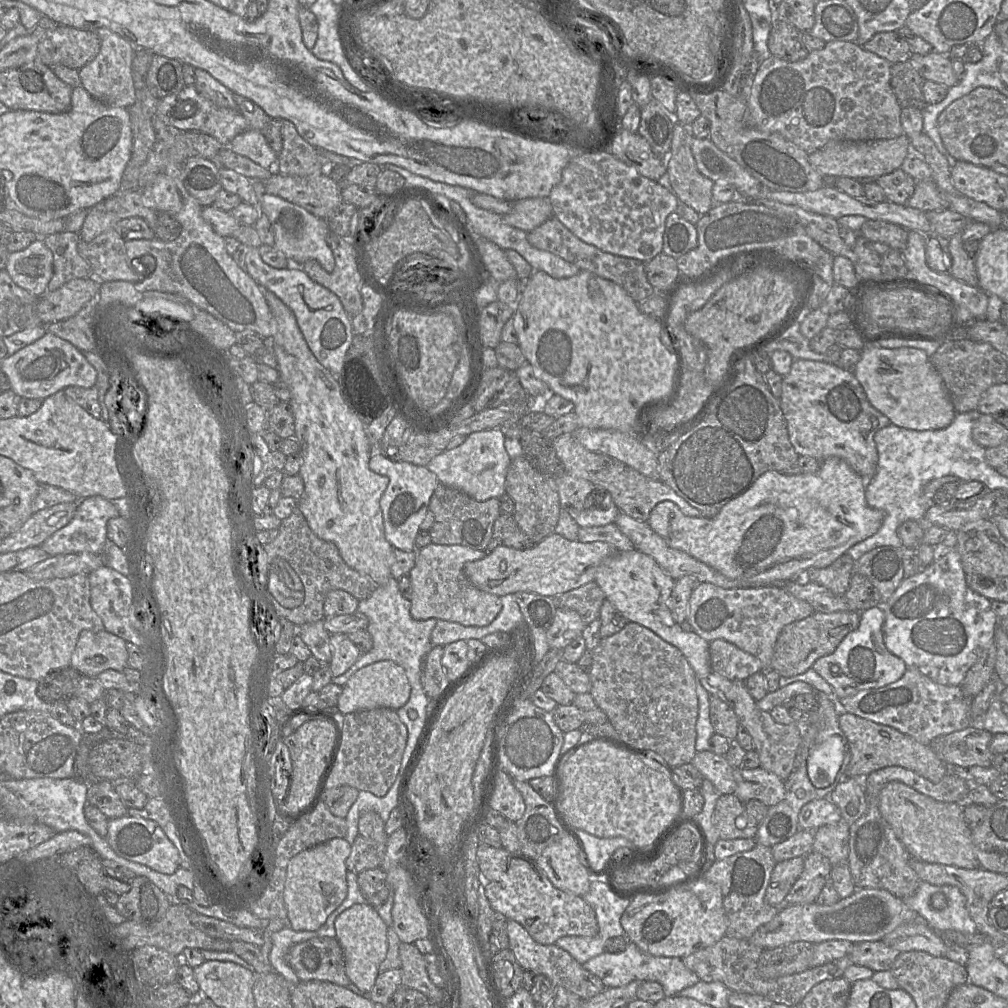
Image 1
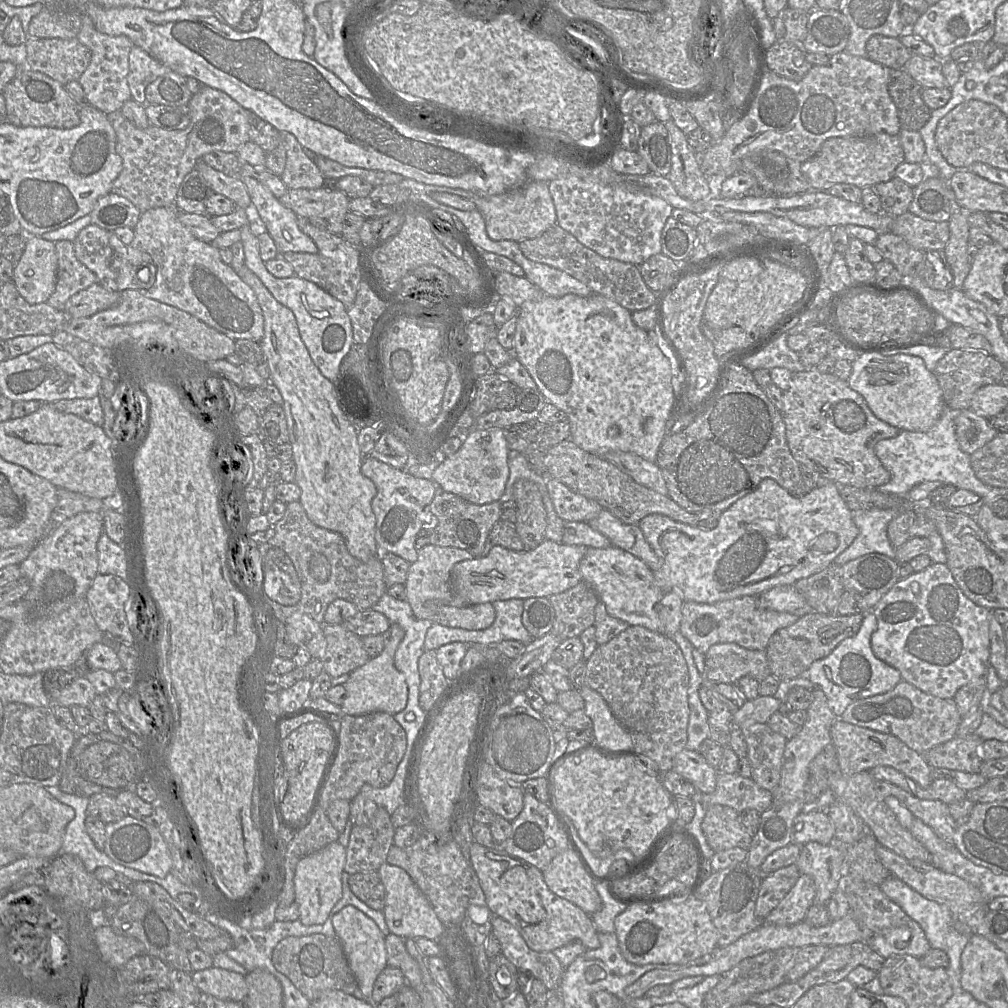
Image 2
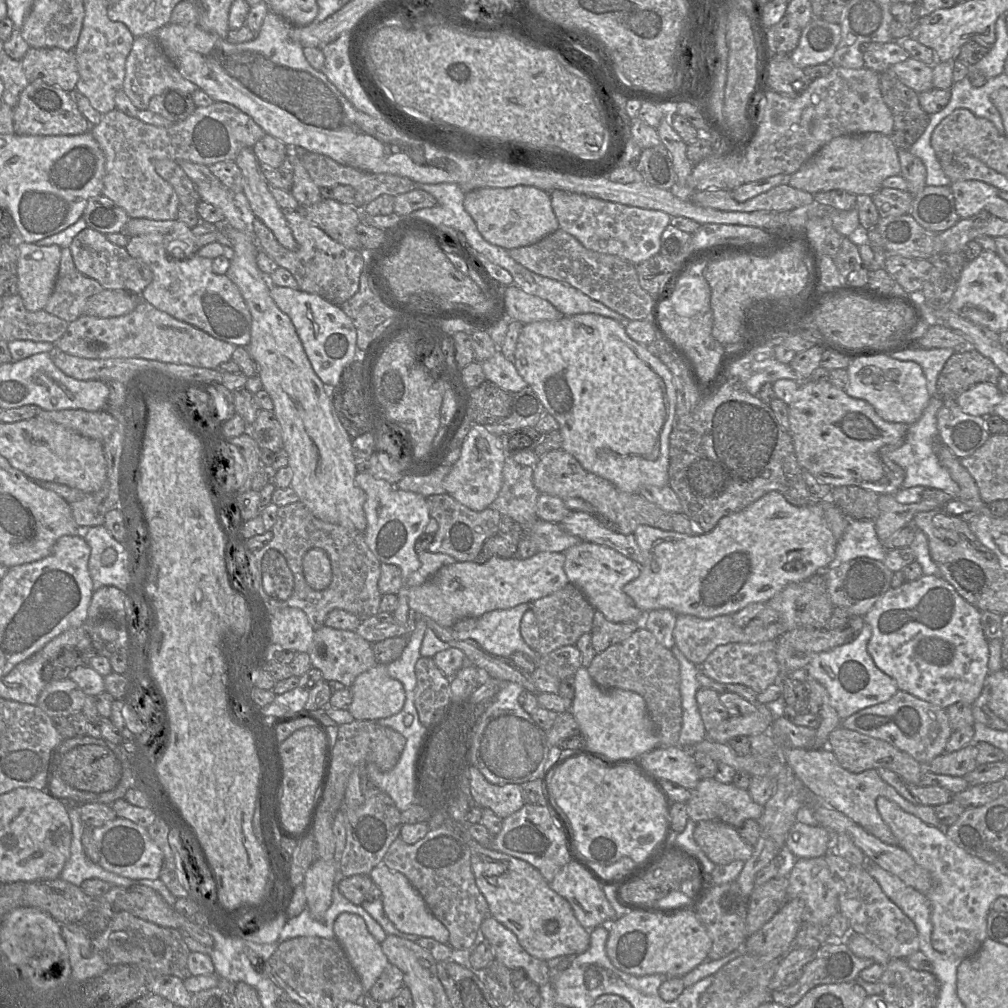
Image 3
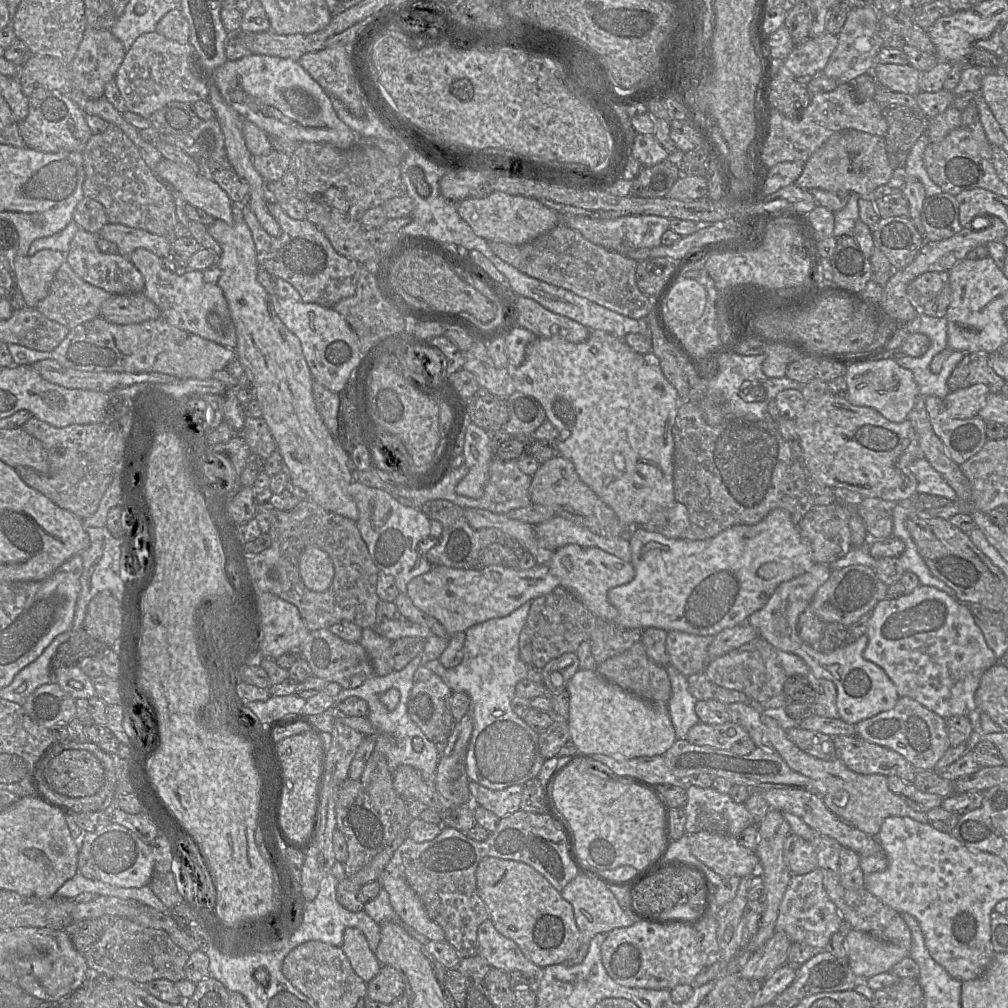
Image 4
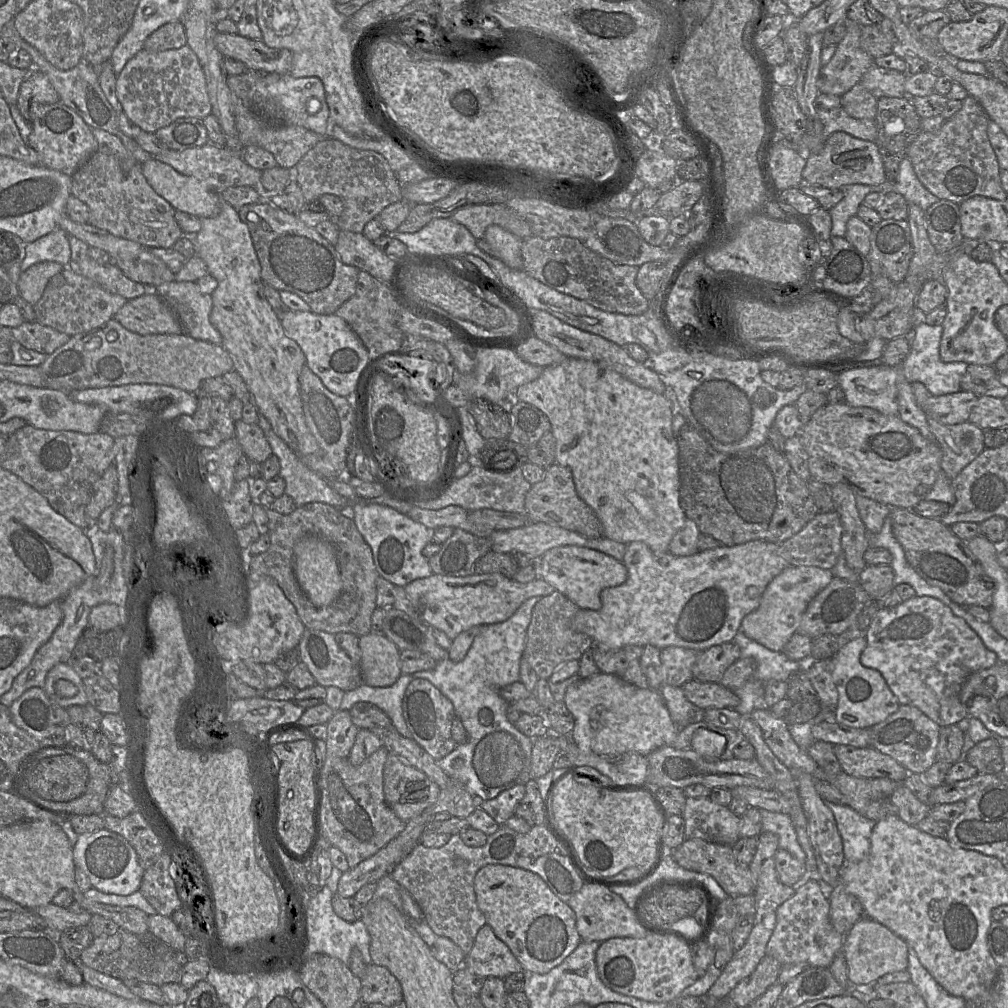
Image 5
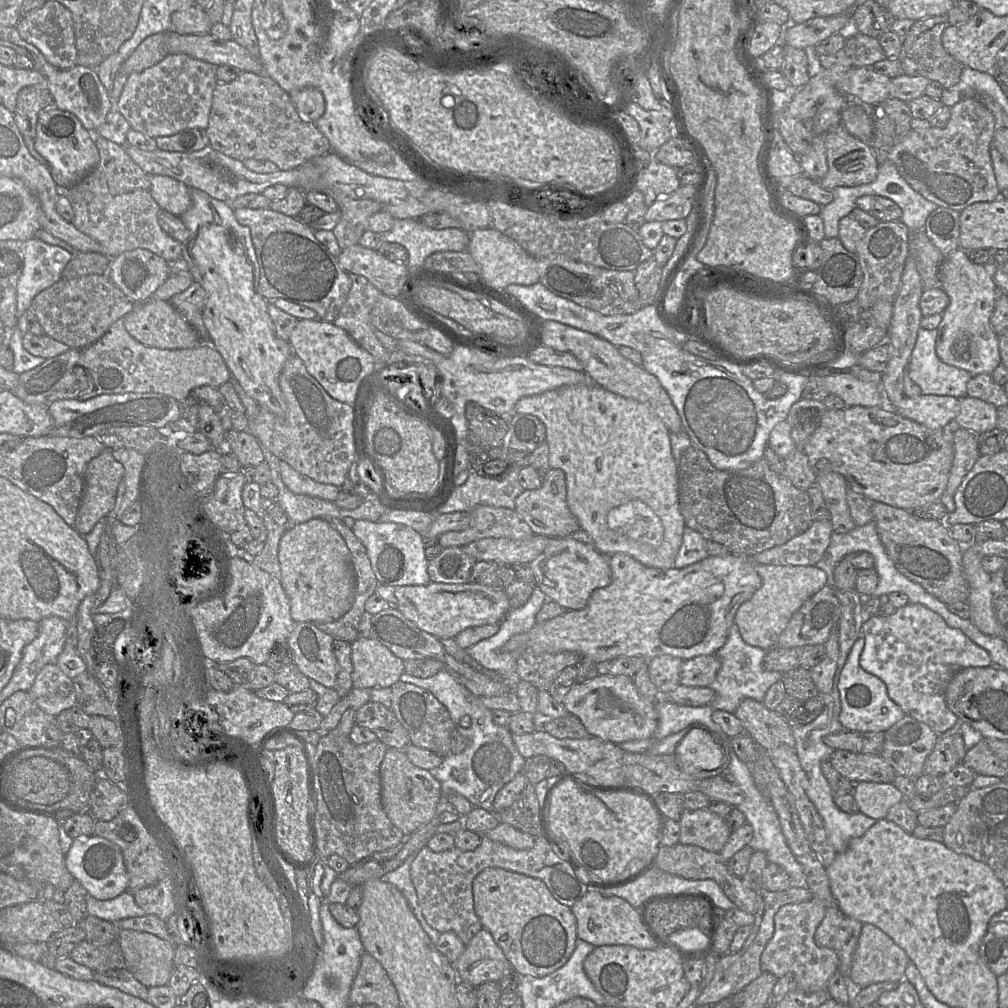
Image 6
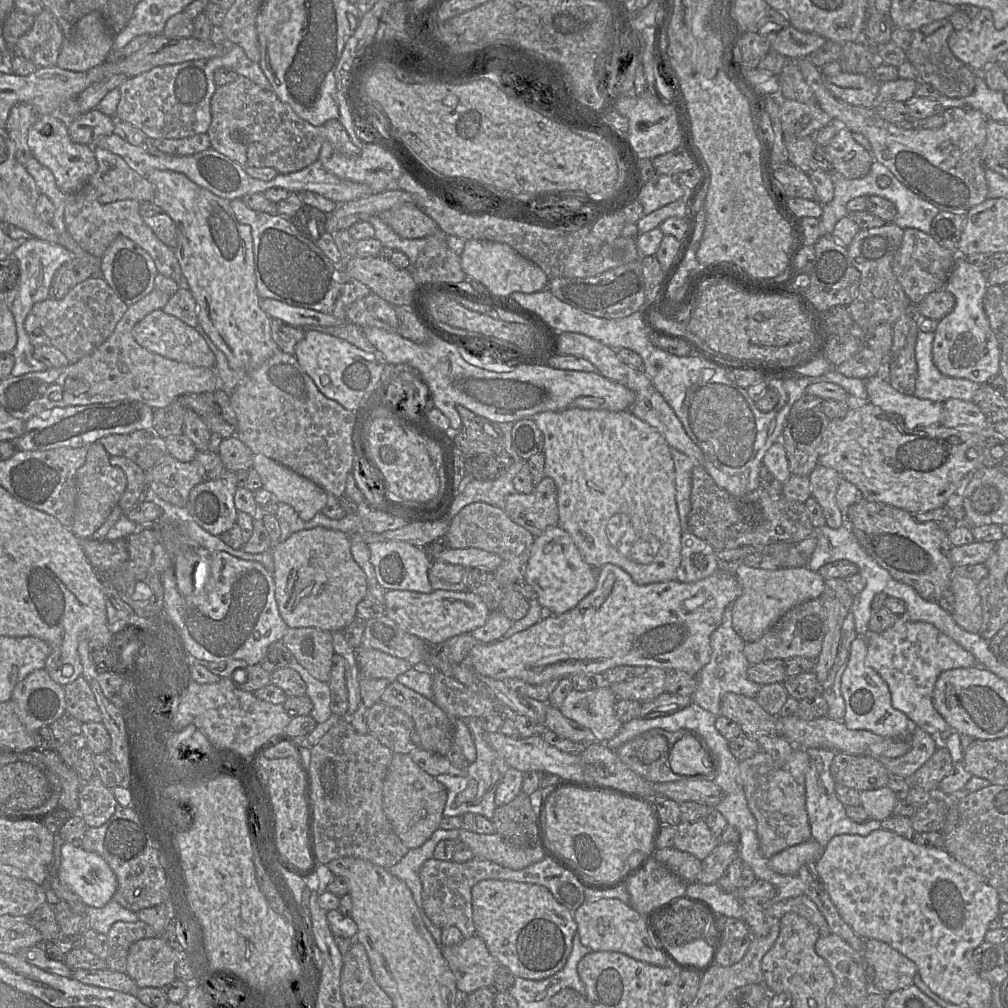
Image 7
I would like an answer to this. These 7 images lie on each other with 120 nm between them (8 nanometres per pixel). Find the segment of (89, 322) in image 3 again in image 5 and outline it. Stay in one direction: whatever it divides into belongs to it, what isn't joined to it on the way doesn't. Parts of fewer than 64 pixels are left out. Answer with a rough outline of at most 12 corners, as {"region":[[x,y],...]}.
{"region":[[113,318],[40,369],[66,392],[146,383],[198,393],[222,344],[140,335]]}

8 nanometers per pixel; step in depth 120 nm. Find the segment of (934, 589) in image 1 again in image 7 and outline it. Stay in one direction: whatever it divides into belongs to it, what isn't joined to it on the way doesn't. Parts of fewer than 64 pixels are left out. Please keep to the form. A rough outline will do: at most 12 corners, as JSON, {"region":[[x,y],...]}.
{"region":[[928,622],[867,634],[867,664],[893,707],[930,735],[939,675],[978,665]]}

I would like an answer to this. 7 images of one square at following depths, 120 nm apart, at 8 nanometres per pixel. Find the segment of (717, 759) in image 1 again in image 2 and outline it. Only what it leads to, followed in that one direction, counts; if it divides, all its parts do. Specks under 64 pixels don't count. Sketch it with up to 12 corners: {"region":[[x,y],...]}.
{"region":[[684,749],[673,770],[698,793],[716,789],[718,770],[698,751]]}

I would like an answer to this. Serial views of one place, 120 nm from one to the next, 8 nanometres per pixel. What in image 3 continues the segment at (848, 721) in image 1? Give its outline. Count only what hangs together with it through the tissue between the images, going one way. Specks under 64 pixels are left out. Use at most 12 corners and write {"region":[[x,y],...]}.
{"region":[[843,726],[827,747],[852,773],[885,768],[919,785],[926,769],[892,744]]}

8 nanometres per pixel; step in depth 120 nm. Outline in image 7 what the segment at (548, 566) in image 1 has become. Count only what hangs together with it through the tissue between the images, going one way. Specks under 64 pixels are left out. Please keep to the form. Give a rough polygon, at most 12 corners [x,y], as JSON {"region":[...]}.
{"region":[[388,590],[384,614],[429,645],[490,613],[468,590]]}

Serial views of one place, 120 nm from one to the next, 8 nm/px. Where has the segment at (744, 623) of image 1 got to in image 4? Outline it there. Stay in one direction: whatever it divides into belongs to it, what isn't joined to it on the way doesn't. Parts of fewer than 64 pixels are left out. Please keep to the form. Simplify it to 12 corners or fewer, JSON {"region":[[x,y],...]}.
{"region":[[668,632],[670,664],[684,676],[704,672],[714,636]]}

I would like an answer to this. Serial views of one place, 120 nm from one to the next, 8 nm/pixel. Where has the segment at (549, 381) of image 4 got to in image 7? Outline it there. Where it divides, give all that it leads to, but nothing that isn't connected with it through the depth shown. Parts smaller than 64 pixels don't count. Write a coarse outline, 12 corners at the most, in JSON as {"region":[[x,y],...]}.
{"region":[[628,410],[533,420],[592,568],[676,580],[670,446]]}

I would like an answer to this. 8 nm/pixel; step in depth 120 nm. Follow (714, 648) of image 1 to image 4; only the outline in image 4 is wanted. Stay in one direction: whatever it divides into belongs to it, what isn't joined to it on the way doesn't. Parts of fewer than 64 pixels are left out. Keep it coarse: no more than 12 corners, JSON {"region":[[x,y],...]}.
{"region":[[758,636],[708,661],[715,684],[764,704],[783,693],[778,649]]}

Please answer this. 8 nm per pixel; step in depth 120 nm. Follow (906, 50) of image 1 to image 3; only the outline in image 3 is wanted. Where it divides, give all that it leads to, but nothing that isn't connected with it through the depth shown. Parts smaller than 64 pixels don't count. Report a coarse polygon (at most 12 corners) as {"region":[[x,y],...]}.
{"region":[[899,41],[862,45],[864,67],[877,73],[907,60]]}

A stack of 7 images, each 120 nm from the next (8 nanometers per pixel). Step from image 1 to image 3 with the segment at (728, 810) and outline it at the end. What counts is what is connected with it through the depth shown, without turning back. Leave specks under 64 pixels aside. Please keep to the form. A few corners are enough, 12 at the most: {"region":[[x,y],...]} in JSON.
{"region":[[698,822],[694,840],[716,865],[746,862],[754,847],[735,827]]}

